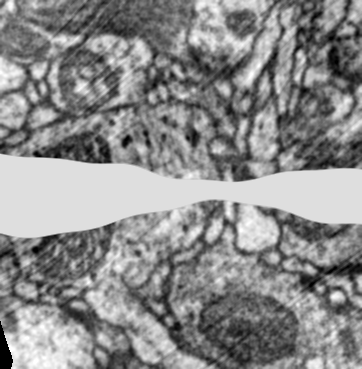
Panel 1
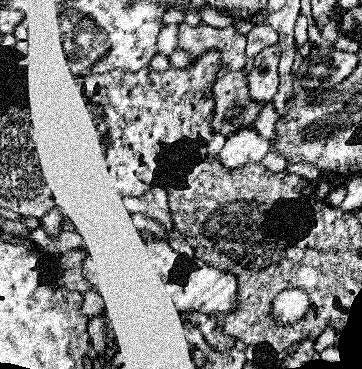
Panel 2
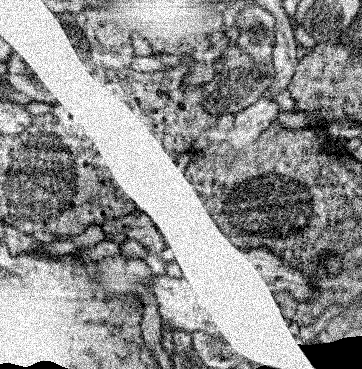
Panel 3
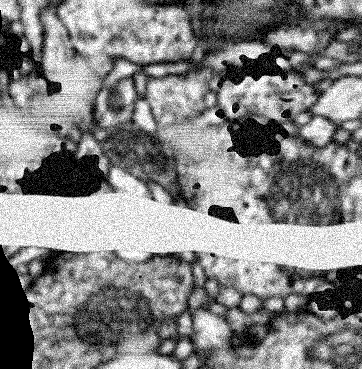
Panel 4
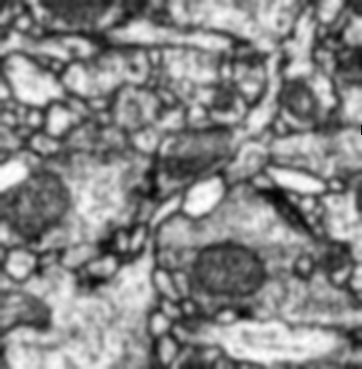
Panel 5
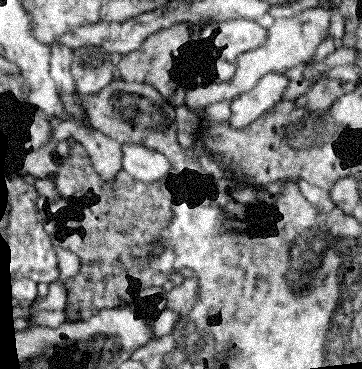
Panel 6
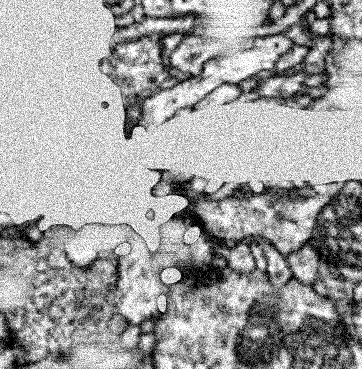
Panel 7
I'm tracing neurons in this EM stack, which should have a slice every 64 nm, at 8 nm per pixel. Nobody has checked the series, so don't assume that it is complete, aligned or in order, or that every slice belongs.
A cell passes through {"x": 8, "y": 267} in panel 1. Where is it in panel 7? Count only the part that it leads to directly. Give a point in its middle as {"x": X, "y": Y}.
{"x": 304, "y": 264}

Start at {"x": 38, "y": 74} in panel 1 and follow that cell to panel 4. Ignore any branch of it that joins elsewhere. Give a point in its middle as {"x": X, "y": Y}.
{"x": 324, "y": 65}

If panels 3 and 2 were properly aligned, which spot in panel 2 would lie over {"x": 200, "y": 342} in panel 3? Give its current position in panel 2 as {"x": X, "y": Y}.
{"x": 205, "y": 326}

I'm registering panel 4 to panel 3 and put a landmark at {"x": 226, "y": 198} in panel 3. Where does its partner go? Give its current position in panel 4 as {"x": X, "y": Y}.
{"x": 151, "y": 301}

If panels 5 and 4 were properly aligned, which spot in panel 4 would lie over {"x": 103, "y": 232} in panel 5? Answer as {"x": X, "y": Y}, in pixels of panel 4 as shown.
{"x": 237, "y": 279}

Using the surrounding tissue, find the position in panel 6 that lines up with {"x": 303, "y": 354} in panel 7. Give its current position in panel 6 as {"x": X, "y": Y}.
{"x": 347, "y": 286}

